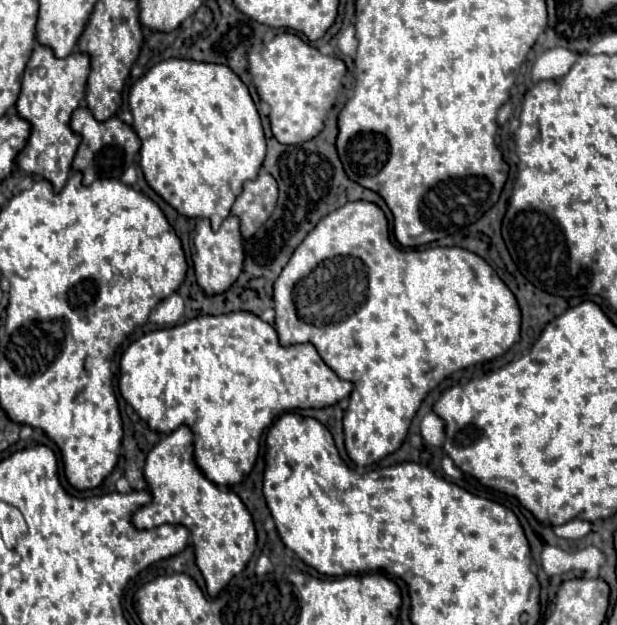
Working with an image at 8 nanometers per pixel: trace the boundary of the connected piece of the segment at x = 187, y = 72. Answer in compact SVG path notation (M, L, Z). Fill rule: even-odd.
M170 58L150 68L130 88L128 106L134 116L132 128L142 142L140 168L148 186L182 216L208 218L216 232L222 220L228 218L242 184L258 176L266 154L264 130L248 88L228 66Z

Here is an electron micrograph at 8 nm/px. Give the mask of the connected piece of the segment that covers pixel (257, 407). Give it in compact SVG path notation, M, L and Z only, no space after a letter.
M250 312L198 316L184 324L154 330L132 342L120 360L122 398L148 424L150 430L170 434L186 424L194 432L194 460L216 486L242 482L258 456L260 436L280 414L304 408L326 408L350 396L352 384L340 380L320 358L312 344L280 346L276 330Z

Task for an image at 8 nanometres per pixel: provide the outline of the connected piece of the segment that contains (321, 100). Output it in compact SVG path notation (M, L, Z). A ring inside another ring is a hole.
M282 32L272 42L268 42L268 44L260 42L260 44L254 44L250 48L250 52L248 52L248 72L252 76L252 82L258 90L260 100L270 106L268 118L270 118L270 128L272 128L272 134L276 136L276 140L280 144L302 144L306 140L312 140L324 128L324 116L332 108L332 104L338 96L340 80L346 72L346 66L336 56L320 54L316 48L302 42L296 34Z

